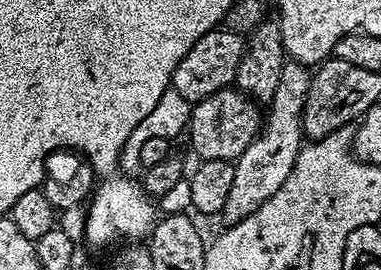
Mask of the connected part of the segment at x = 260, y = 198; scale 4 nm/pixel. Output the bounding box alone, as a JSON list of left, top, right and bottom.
[222,62,312,226]

